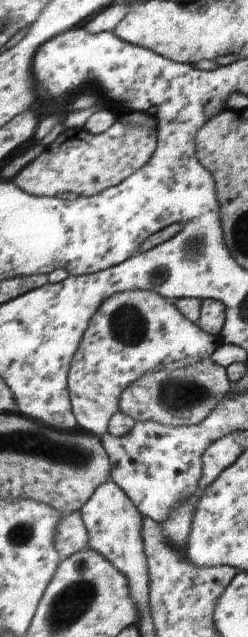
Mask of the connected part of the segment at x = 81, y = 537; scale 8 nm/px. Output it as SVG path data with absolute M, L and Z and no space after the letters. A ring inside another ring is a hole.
M78 511L64 515L60 520L56 536L56 548L63 561L65 558L84 549L88 542L88 531Z

